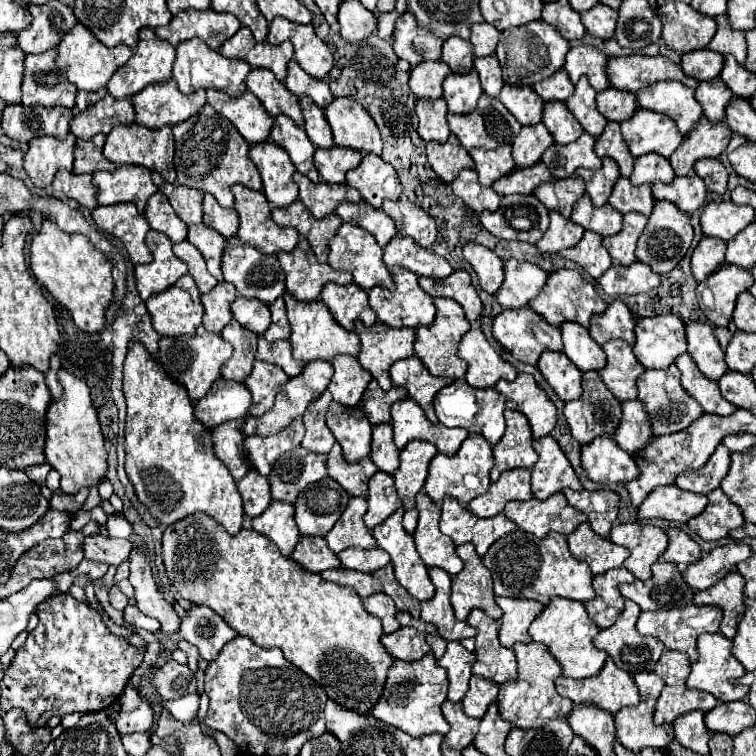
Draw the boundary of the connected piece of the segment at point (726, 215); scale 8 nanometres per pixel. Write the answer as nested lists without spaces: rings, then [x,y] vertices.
[[[710,201],[700,215],[700,225],[704,235],[730,241],[746,225],[754,221],[754,209],[736,205],[734,201]]]

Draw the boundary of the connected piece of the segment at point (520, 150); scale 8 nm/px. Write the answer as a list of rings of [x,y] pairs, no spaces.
[[[526,125],[512,145],[512,157],[518,167],[530,167],[540,161],[544,149],[548,149],[550,145],[554,145],[554,137],[546,129],[546,125]]]

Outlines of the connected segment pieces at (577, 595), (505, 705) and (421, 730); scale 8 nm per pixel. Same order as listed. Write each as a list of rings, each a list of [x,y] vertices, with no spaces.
[[[512,531],[490,545],[482,563],[490,569],[494,579],[494,593],[502,597],[520,597],[520,599],[536,599],[546,605],[552,597],[588,601],[594,597],[592,589],[592,573],[584,561],[578,561],[568,545],[566,535],[550,531],[544,539],[530,535],[526,531]]]
[[[530,641],[530,643],[516,643],[514,647],[516,659],[518,659],[518,679],[510,683],[502,683],[496,705],[502,715],[502,719],[510,721],[514,727],[520,729],[532,729],[538,727],[550,719],[562,719],[568,717],[568,711],[572,709],[572,701],[558,695],[554,687],[554,679],[560,677],[560,667],[556,661],[552,661],[552,655],[544,645]]]
[[[426,653],[416,663],[394,661],[392,667],[388,669],[384,691],[378,703],[372,707],[372,715],[384,723],[396,725],[410,737],[420,737],[428,733],[446,735],[448,723],[444,721],[444,715],[440,711],[440,705],[446,699],[446,689],[448,689],[446,671],[438,665],[432,653]]]

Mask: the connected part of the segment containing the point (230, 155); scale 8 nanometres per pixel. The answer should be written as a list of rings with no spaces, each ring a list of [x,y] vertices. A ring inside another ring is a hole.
[[[208,103],[200,109],[200,113],[192,115],[190,119],[172,125],[174,133],[174,143],[176,143],[176,157],[174,157],[174,167],[178,173],[178,183],[186,187],[194,187],[202,193],[212,193],[216,201],[224,207],[234,205],[234,197],[230,187],[234,183],[242,183],[250,189],[260,191],[262,189],[262,179],[248,157],[248,141],[236,131],[236,127],[222,115],[218,115]]]

